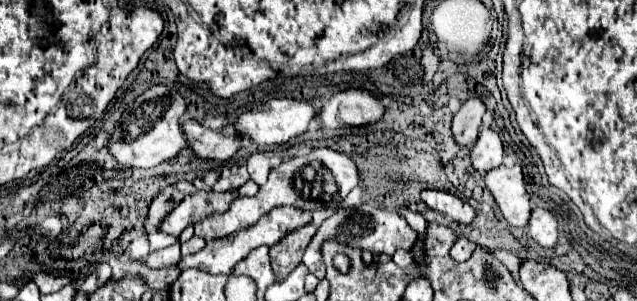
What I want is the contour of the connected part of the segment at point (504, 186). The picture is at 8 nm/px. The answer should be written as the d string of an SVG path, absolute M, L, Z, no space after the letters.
M498 166L484 174L484 182L494 196L502 218L514 228L526 226L532 208L520 166Z

